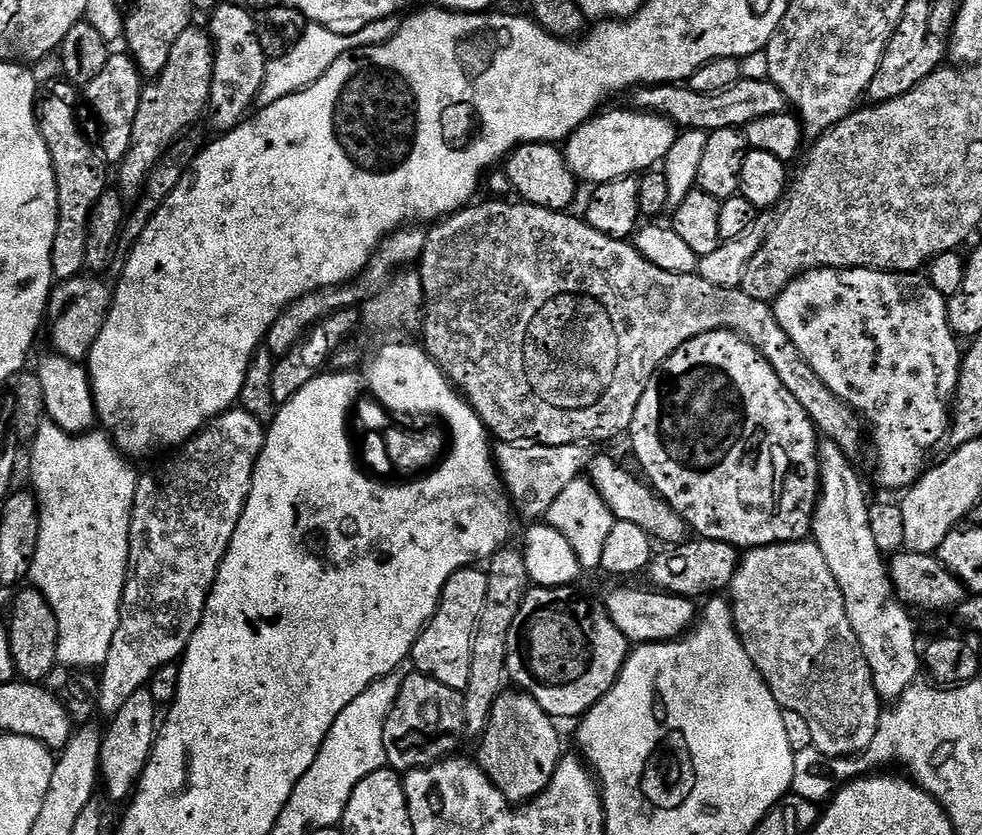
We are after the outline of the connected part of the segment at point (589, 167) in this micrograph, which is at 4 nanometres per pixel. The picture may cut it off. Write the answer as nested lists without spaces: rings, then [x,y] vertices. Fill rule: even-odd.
[[[601,111],[587,120],[568,137],[562,148],[577,181],[584,183],[585,180],[588,186],[655,169],[670,154],[670,146],[674,146],[678,135],[678,129],[671,120],[655,116],[653,112],[608,111]]]

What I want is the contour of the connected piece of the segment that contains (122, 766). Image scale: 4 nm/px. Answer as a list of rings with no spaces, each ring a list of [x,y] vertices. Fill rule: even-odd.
[[[147,687],[140,688],[134,694],[130,694],[126,706],[118,710],[111,717],[112,725],[104,732],[104,745],[100,751],[100,775],[102,788],[108,791],[112,800],[127,801],[133,795],[140,775],[148,764],[148,756],[152,747],[156,744],[158,735],[158,705],[151,697]]]

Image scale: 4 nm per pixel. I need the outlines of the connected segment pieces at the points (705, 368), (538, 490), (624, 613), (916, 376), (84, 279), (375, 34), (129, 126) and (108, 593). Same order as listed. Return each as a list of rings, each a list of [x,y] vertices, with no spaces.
[[[707,332],[686,342],[674,354],[670,354],[670,358],[666,358],[659,370],[650,378],[634,410],[631,436],[632,452],[636,455],[637,462],[640,463],[639,471],[643,473],[647,483],[655,492],[688,523],[689,529],[699,539],[726,542],[738,549],[747,550],[803,540],[811,533],[812,518],[816,514],[816,501],[820,499],[818,429],[806,414],[806,410],[798,406],[798,398],[794,398],[794,394],[790,394],[786,386],[782,386],[782,378],[774,374],[774,366],[770,366],[770,362],[766,362],[764,355],[737,332]]]
[[[497,443],[494,448],[496,467],[505,489],[517,513],[540,518],[548,513],[554,498],[570,486],[570,482],[581,479],[590,463],[590,452],[584,444],[566,446],[546,446],[545,444],[505,444]]]
[[[612,588],[605,596],[602,603],[608,609],[610,618],[618,630],[633,645],[662,644],[675,642],[693,627],[698,616],[698,608],[687,596],[675,596],[669,592],[645,588]]]
[[[811,268],[809,272],[803,272],[802,275],[790,281],[776,297],[774,301],[776,317],[790,334],[790,342],[802,350],[802,358],[810,362],[810,370],[842,398],[855,412],[860,413],[870,429],[870,444],[876,447],[876,480],[884,488],[900,488],[907,490],[924,475],[926,463],[924,459],[935,450],[939,444],[945,443],[950,427],[950,413],[954,407],[954,397],[956,387],[960,381],[960,362],[962,359],[962,348],[959,348],[958,337],[952,331],[948,321],[948,302],[943,294],[934,288],[928,278],[920,274],[909,274],[907,272],[876,272],[873,268]]]
[[[81,274],[69,280],[59,281],[53,287],[51,296],[48,297],[48,310],[46,313],[46,332],[52,335],[52,344],[55,355],[65,356],[77,362],[88,359],[88,351],[94,346],[98,334],[112,309],[114,295],[111,287],[100,281],[96,274]]]
[[[387,16],[381,20],[369,20],[361,23],[355,30],[349,31],[352,32],[349,36],[344,33],[347,32],[344,30],[326,28],[323,24],[309,23],[301,37],[298,38],[297,44],[288,53],[268,60],[265,81],[262,82],[262,88],[257,94],[255,103],[260,106],[273,104],[281,100],[283,96],[292,96],[296,92],[303,92],[311,84],[318,82],[318,78],[322,78],[322,74],[326,74],[326,70],[330,70],[330,66],[334,66],[334,62],[338,62],[338,58],[342,58],[342,54],[354,52],[356,49],[366,46],[378,46],[389,40],[399,28],[400,20],[396,16]]]
[[[113,51],[109,55],[106,67],[98,73],[98,78],[90,82],[86,89],[88,104],[96,111],[104,133],[98,139],[98,148],[109,165],[119,165],[126,150],[130,150],[132,131],[134,130],[134,114],[138,114],[138,102],[142,98],[146,80],[139,66],[127,51]]]
[[[46,422],[30,442],[32,448],[32,484],[31,491],[36,493],[40,504],[40,529],[38,530],[38,550],[34,550],[34,562],[30,573],[31,587],[36,588],[50,602],[58,618],[58,661],[66,668],[99,669],[110,654],[110,642],[114,642],[114,630],[120,625],[120,607],[124,601],[124,587],[128,581],[128,555],[130,554],[130,518],[134,506],[138,472],[131,468],[123,452],[116,447],[107,431],[89,430],[79,434],[62,430],[57,424]]]

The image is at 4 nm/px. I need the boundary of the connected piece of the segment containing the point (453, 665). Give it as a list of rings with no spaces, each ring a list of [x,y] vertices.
[[[476,566],[459,568],[446,582],[440,595],[440,601],[435,614],[428,620],[420,632],[420,637],[414,642],[410,657],[411,667],[423,676],[442,682],[442,686],[450,686],[455,692],[463,693],[464,687],[470,682],[470,650],[474,650],[474,630],[478,626],[478,618],[482,614],[482,606],[486,606],[488,590],[488,573]]]

